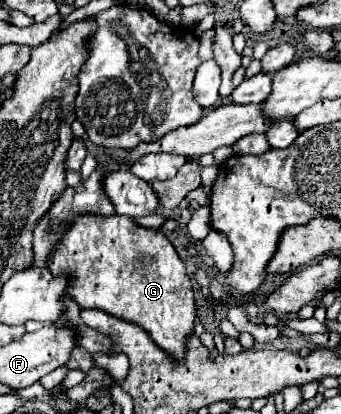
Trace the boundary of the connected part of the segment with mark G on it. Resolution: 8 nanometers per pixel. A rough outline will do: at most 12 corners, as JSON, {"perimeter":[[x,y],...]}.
{"perimeter":[[81,216],[49,270],[177,364],[193,334],[185,262],[161,230]]}

